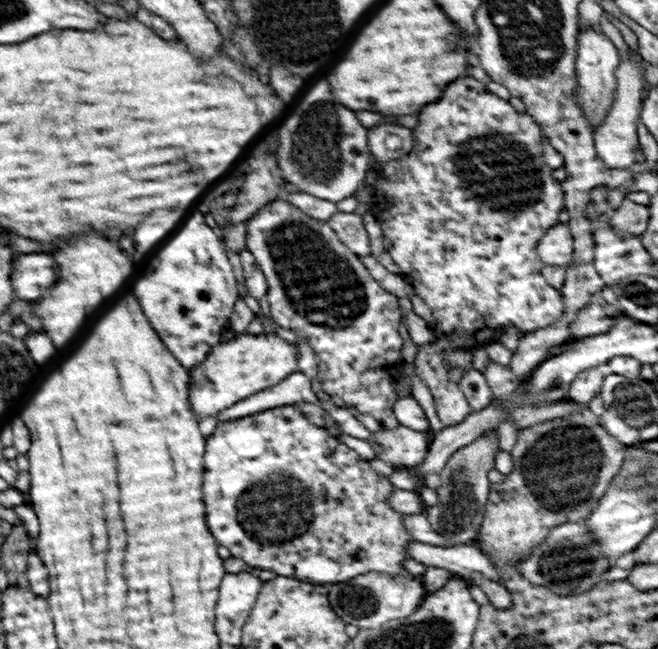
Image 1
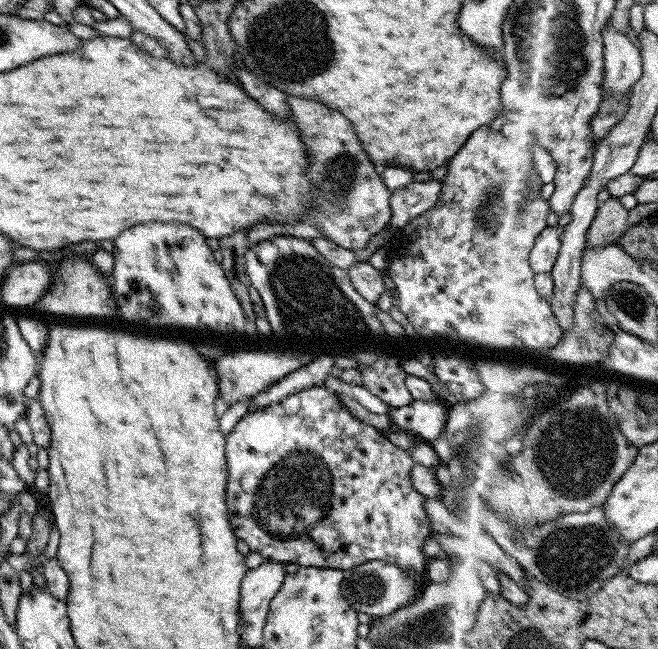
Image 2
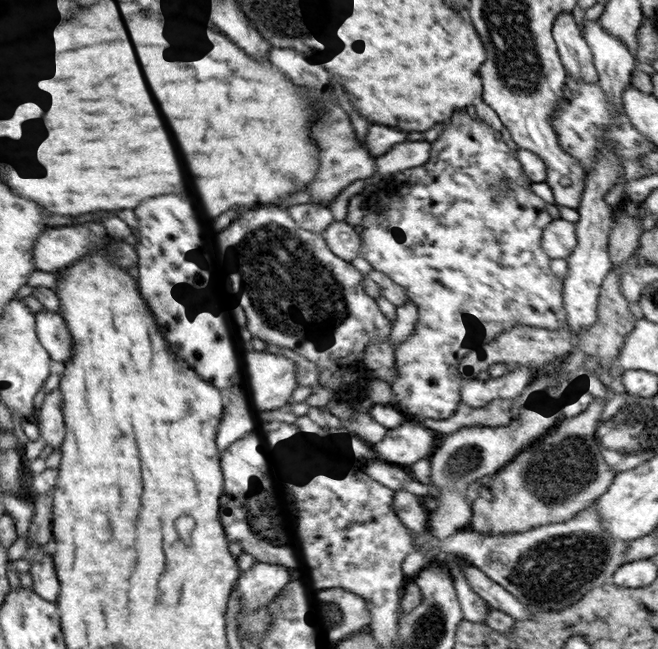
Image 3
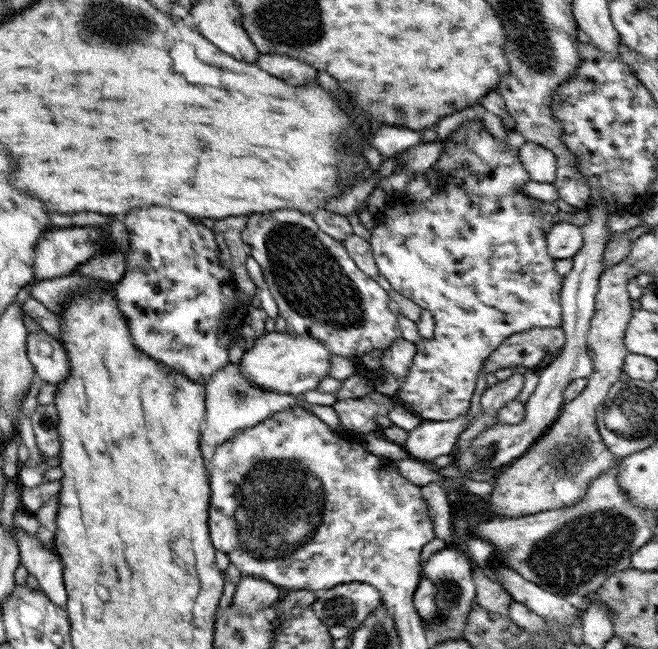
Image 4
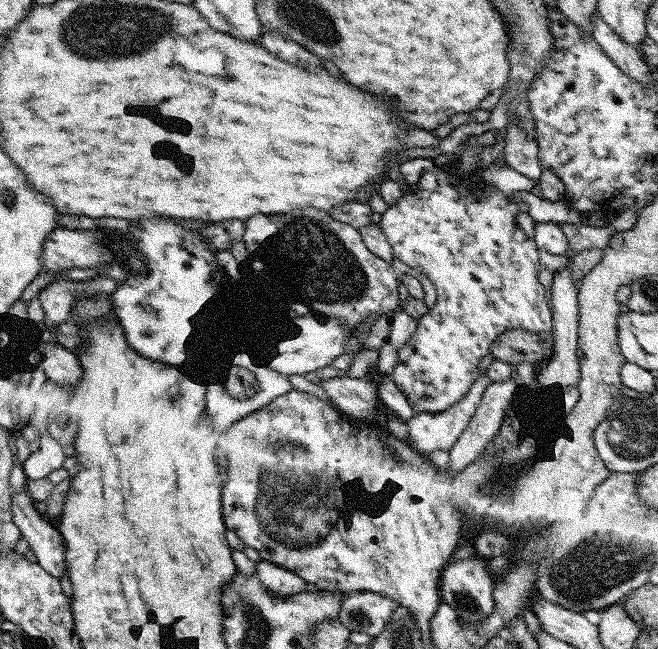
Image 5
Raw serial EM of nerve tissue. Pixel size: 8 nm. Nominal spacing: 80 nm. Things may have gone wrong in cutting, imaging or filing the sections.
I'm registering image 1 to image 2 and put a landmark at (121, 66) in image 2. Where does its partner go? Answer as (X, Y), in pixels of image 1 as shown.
(133, 40)

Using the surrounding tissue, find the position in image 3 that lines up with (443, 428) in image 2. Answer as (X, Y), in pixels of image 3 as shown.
(421, 456)

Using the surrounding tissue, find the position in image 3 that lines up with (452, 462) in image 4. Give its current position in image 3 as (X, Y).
(432, 465)

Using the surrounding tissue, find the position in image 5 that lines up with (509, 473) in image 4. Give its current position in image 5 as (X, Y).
(511, 482)

